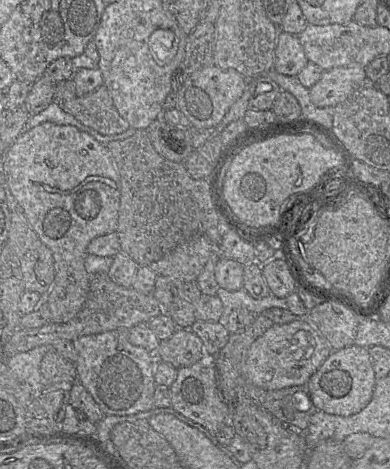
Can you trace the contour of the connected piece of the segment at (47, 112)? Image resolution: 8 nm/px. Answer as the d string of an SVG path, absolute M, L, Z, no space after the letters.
M52 102L46 109L37 113L34 116L30 115L29 120L23 127L23 131L28 131L37 125L45 122L51 122L56 125L71 125L76 127L78 130L90 135L98 142L108 144L111 141L124 140L131 137L136 130L133 128L127 129L125 132L116 135L101 135L100 133L94 131L93 129L82 125L78 120L76 120L70 114L64 112L55 102Z

